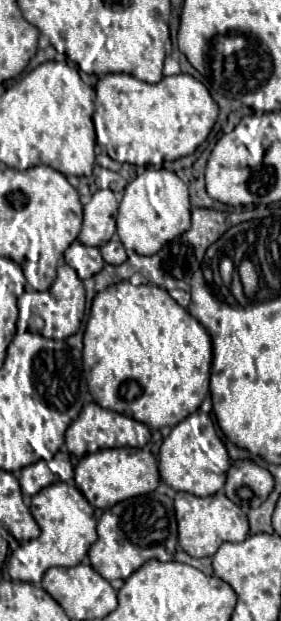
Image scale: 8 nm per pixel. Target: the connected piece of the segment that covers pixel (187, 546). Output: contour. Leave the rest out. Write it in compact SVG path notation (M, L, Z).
M177 492L175 496L175 516L179 524L179 546L193 558L213 556L223 542L243 542L249 534L249 520L235 506L225 492L217 492L207 498L199 498L187 492Z

